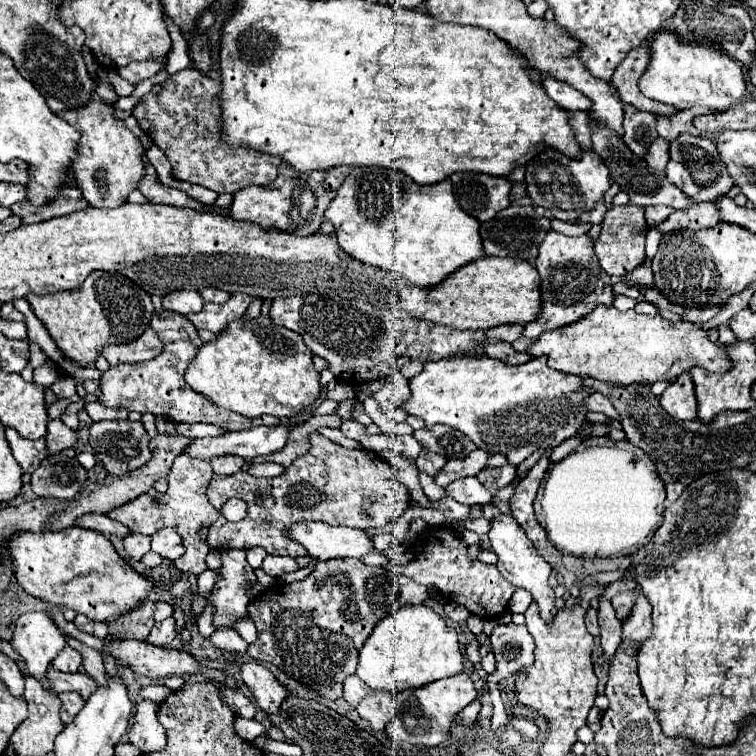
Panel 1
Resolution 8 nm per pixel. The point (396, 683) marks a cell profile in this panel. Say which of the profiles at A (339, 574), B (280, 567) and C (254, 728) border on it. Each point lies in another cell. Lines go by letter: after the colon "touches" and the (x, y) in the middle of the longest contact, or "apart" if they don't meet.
A: touches (377, 625)
B: apart
C: apart

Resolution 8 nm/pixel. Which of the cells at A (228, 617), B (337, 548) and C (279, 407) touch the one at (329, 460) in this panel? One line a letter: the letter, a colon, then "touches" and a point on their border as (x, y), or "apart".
A: touches (233, 548)
B: touches (316, 521)
C: apart

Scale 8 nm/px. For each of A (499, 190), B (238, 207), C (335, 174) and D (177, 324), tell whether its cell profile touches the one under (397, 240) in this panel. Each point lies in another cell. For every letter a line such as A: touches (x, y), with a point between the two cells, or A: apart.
A: touches (459, 205)
B: touches (328, 204)
C: touches (345, 177)
D: apart

